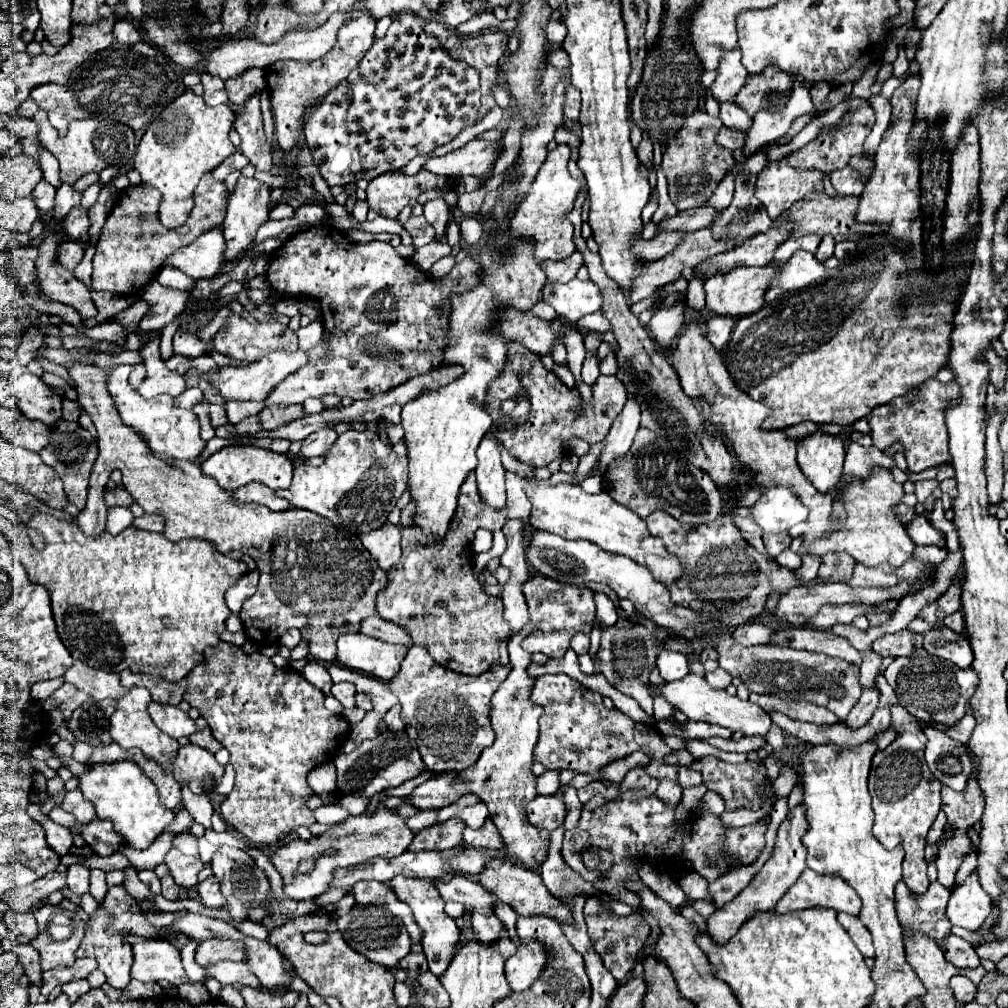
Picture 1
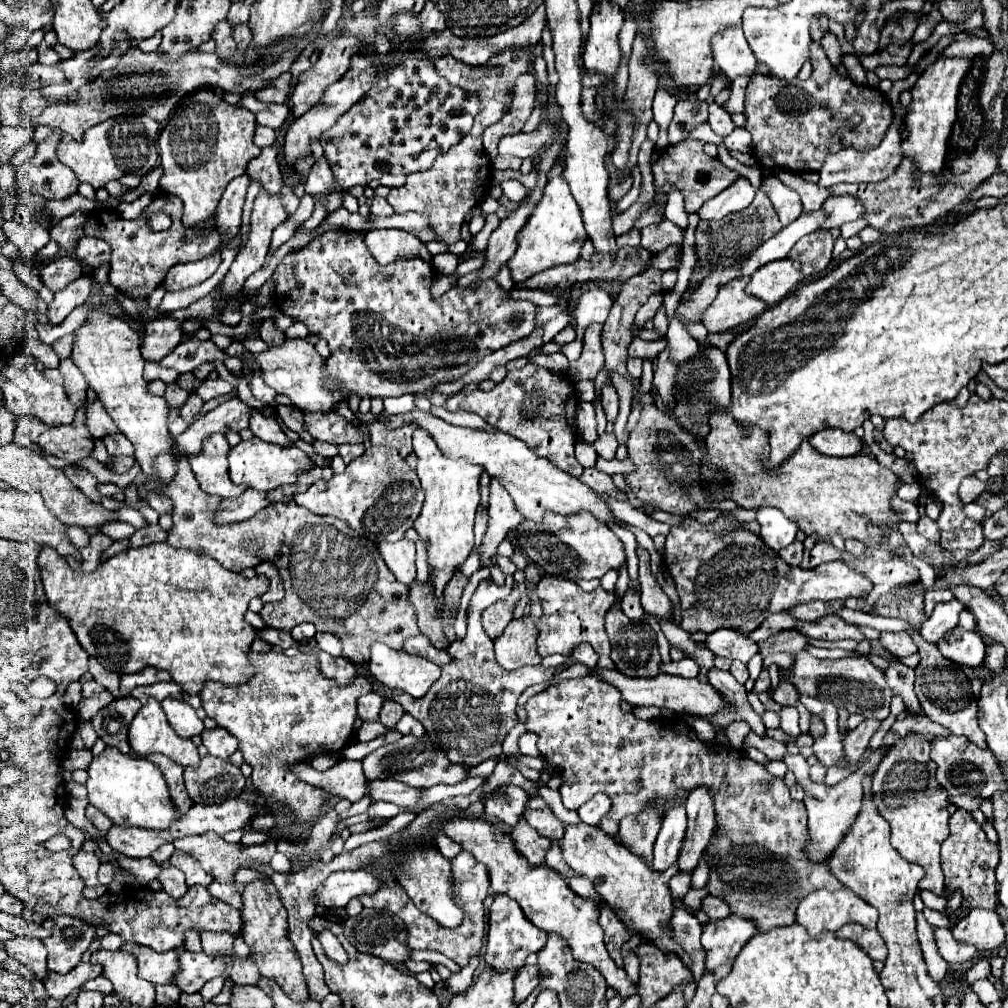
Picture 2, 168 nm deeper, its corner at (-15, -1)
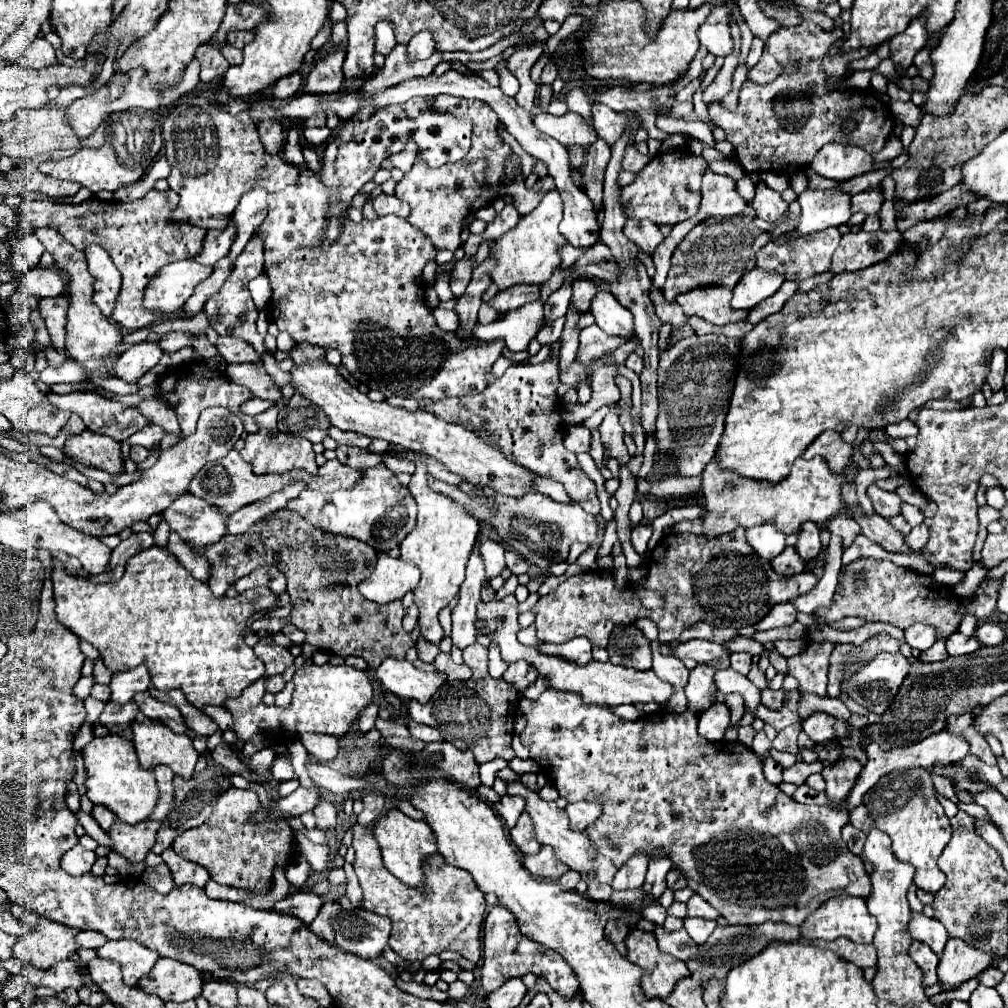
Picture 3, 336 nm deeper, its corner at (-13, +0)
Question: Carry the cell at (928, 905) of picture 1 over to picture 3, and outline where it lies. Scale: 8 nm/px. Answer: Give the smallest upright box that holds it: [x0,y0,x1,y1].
[909,940,939,986]

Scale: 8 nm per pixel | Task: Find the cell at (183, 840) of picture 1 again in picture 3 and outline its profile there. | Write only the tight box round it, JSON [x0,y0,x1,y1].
[173,788,295,892]

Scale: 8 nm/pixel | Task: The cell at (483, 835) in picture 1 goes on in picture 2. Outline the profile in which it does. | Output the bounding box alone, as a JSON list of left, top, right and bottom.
[511,819,551,865]

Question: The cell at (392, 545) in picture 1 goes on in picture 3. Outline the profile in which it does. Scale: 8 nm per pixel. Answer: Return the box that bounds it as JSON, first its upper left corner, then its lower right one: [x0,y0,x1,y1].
[359,552,419,604]

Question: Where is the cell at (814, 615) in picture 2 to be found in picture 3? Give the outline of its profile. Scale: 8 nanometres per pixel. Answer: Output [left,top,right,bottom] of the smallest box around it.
[757,604,797,630]

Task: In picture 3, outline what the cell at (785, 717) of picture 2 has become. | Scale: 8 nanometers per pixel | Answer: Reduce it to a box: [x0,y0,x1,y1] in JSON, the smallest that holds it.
[761,690,783,710]

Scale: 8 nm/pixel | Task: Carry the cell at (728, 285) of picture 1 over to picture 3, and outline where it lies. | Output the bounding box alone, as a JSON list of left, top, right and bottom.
[677,286,749,326]

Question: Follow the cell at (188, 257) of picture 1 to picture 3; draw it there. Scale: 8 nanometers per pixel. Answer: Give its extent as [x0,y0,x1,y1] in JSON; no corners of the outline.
[145,260,211,314]

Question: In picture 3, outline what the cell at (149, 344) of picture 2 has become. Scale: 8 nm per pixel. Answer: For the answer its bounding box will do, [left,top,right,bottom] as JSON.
[115,340,163,382]

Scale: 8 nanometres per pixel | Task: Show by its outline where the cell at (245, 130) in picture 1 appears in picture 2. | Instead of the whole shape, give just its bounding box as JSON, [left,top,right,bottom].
[247,147,283,193]

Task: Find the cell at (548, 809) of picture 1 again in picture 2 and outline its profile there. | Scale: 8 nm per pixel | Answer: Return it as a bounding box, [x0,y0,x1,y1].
[525,809,563,839]

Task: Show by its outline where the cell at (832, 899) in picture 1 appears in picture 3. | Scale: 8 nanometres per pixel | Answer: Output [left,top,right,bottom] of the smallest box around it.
[801,894,877,944]

